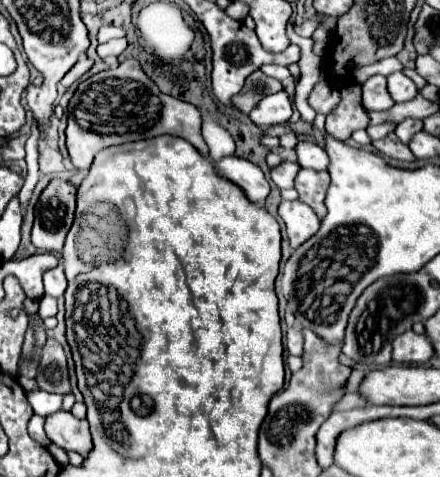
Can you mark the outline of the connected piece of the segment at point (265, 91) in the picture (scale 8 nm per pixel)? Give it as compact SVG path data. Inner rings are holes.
M261 70L253 72L247 80L245 80L245 86L241 90L241 94L233 96L233 106L245 114L249 114L265 96L269 94L275 94L283 90L281 82L275 80L275 78L269 78L265 76Z

